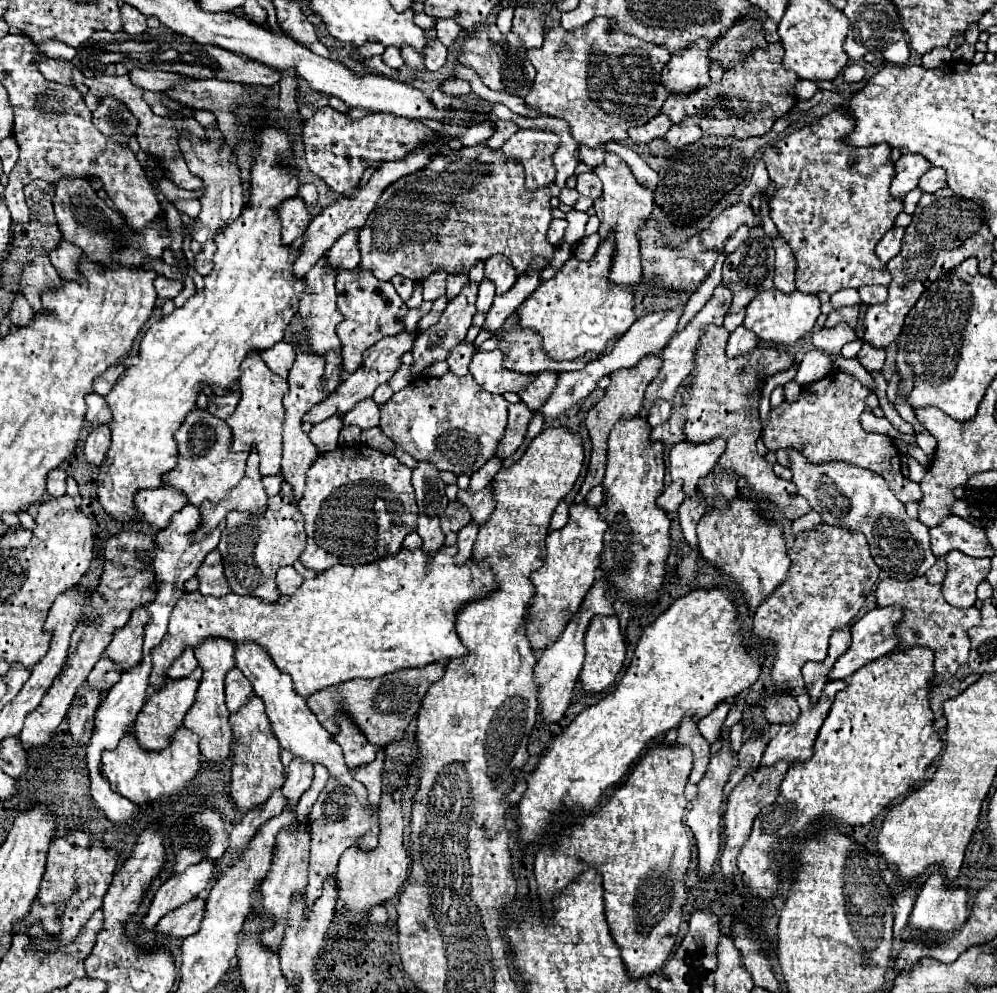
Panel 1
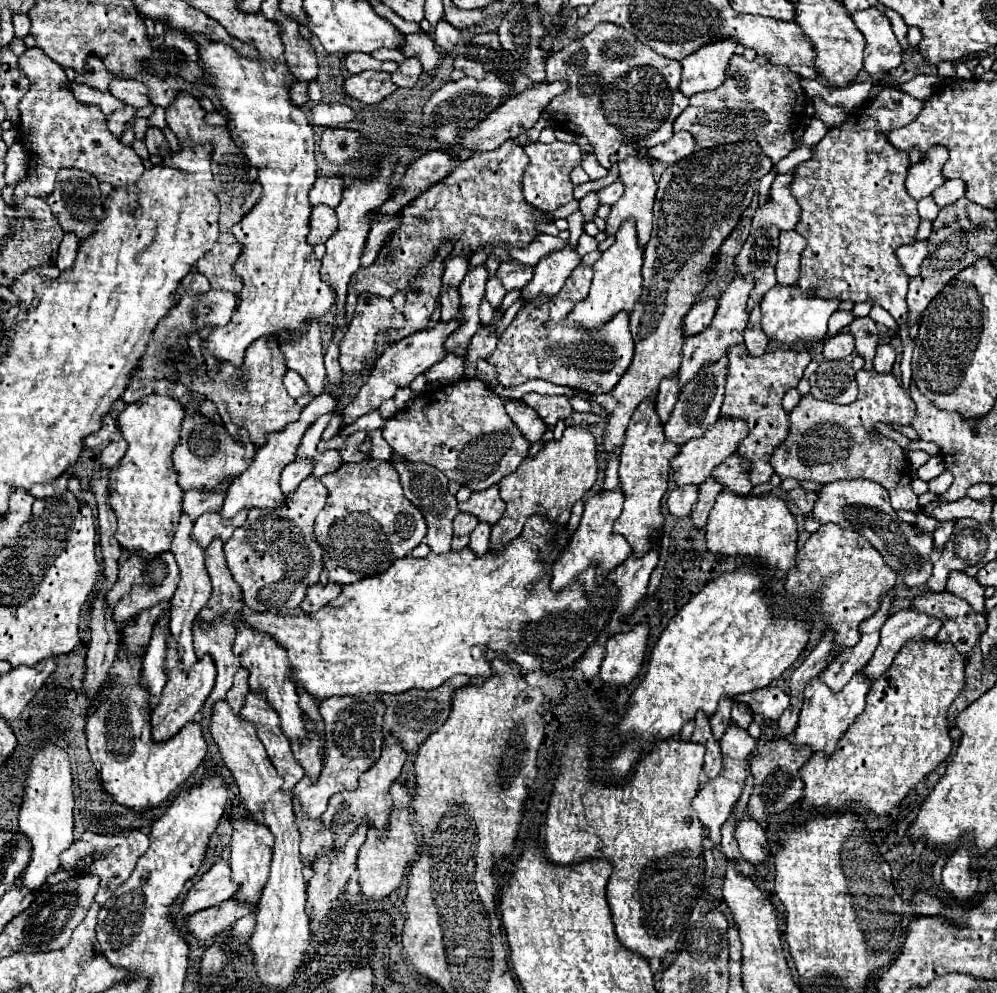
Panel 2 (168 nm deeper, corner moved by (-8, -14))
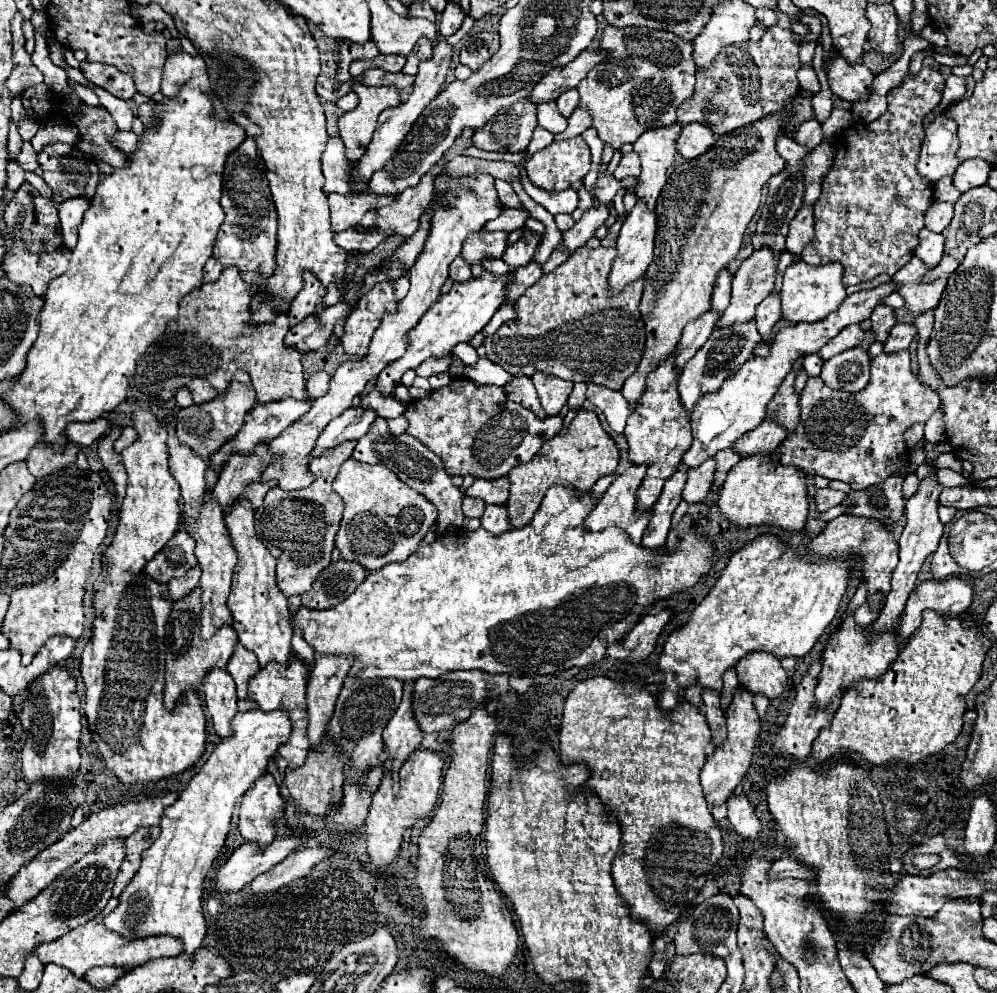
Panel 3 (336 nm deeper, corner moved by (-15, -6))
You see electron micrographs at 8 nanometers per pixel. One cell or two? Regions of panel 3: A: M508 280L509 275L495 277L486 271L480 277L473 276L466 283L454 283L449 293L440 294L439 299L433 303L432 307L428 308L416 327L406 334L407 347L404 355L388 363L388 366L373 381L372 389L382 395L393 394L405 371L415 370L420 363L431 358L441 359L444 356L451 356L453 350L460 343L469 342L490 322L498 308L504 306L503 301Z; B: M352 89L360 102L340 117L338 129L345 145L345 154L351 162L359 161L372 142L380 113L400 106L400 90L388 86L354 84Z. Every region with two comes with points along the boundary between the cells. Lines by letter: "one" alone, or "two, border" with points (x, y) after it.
A: one
B: one

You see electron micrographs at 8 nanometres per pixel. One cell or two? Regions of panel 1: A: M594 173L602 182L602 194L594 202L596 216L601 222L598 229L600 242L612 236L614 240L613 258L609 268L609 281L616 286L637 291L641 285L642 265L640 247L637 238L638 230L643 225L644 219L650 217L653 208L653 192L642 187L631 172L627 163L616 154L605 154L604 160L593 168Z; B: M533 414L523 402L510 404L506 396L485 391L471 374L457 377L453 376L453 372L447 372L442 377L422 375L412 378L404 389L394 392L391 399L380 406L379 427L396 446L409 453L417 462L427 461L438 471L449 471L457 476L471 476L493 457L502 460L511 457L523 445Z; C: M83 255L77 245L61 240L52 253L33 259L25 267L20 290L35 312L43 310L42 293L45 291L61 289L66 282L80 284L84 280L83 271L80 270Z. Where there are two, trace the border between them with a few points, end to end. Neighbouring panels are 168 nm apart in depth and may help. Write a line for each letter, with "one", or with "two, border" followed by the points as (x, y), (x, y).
A: one
B: two, border (510, 404), (507, 407), (507, 420), (502, 437), (493, 449), (494, 456)
C: two, border (48, 255), (52, 267), (66, 281)

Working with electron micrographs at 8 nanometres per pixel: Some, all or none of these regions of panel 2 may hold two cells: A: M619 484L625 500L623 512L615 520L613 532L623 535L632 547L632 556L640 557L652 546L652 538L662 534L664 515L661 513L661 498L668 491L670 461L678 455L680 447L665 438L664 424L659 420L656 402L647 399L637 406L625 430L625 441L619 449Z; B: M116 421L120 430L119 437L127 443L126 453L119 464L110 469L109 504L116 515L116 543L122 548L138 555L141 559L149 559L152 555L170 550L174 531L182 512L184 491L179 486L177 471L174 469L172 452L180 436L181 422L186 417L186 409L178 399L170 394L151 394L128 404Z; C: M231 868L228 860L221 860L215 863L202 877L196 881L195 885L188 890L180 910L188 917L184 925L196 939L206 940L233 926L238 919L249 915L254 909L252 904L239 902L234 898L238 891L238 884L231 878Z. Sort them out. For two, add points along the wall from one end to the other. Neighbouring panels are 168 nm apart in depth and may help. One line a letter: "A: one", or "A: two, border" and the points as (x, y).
A: one
B: one
C: two, border (233, 898), (231, 897), (219, 904), (197, 910), (188, 916)

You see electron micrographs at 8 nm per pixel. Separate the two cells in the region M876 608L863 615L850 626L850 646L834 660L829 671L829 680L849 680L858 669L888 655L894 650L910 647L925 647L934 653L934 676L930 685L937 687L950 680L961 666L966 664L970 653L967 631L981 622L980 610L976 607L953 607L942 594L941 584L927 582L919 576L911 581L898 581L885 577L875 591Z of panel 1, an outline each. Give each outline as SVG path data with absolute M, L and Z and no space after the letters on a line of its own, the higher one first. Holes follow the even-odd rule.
M919 576L911 581L898 581L885 577L875 591L876 608L901 606L902 619L896 623L896 650L910 647L925 647L934 653L934 676L930 685L937 687L950 680L961 666L966 664L970 653L970 639L967 631L981 622L980 610L976 607L953 607L942 594L941 584L927 582L926 577Z
M901 606L874 608L863 615L855 624L850 626L850 646L839 658L834 660L833 668L829 671L829 680L849 680L858 669L876 661L879 657L888 655L896 650L898 639L896 637L896 623L902 619Z

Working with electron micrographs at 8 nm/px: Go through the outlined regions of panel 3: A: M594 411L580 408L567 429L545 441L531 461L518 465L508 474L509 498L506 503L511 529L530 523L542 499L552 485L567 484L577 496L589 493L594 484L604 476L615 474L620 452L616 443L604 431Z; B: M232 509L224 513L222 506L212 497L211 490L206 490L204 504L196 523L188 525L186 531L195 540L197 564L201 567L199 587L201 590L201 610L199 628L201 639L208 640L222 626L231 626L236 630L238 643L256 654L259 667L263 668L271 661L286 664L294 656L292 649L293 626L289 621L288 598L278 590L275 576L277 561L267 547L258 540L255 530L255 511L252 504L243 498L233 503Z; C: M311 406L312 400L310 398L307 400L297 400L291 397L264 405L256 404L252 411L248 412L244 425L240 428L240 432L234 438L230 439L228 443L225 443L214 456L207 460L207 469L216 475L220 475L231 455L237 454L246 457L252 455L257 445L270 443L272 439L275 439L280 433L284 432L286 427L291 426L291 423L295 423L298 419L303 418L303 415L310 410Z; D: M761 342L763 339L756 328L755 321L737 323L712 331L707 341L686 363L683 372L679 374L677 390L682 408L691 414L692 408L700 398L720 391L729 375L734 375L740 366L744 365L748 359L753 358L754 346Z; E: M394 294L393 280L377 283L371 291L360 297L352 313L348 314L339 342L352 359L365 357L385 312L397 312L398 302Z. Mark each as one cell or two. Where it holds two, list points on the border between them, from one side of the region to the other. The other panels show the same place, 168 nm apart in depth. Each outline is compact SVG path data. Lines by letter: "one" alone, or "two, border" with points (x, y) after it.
A: one
B: two, border (225, 513), (225, 526), (236, 553), (230, 592), (226, 599), (232, 615), (231, 625)
C: one
D: one
E: one

